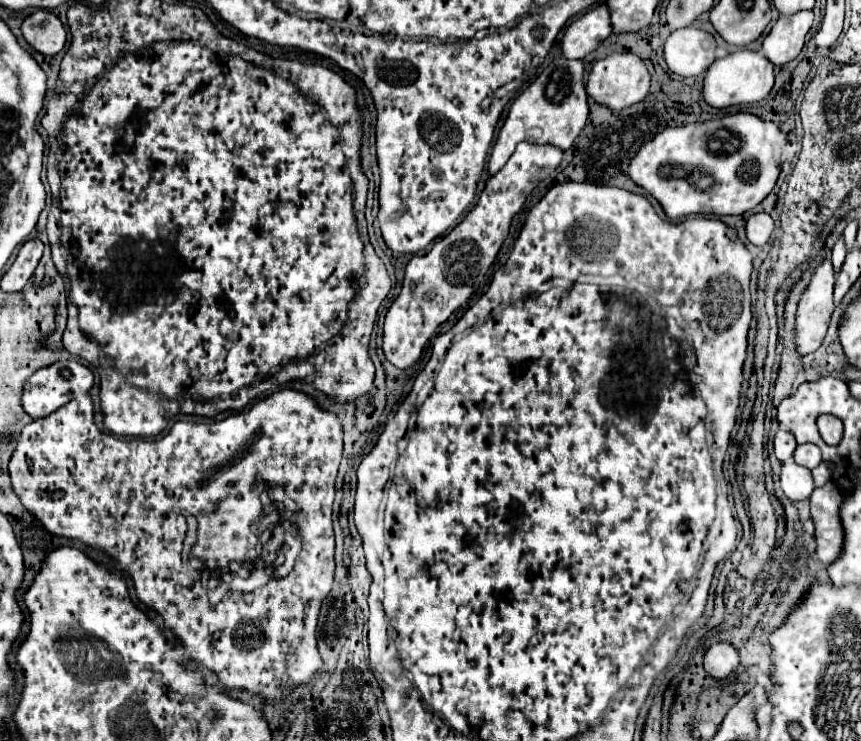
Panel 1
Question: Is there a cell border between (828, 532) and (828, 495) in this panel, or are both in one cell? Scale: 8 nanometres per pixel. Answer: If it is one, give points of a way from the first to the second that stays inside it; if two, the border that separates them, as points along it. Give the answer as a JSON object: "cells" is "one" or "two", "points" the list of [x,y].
{"cells":"one","points":[[823,534]]}

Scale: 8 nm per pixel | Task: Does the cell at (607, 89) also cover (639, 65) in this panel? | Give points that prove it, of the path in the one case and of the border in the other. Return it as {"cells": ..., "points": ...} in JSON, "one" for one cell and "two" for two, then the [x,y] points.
{"cells":"one","points":[[627,82]]}

